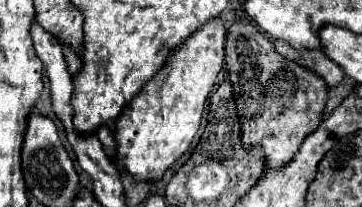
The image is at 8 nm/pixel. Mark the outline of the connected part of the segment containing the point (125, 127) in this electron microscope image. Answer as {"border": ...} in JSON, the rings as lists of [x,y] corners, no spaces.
{"border":[[[220,18],[208,20],[166,58],[164,66],[142,86],[116,120],[116,164],[136,180],[158,182],[164,172],[188,150],[196,136],[216,76],[224,66],[226,26]]]}

